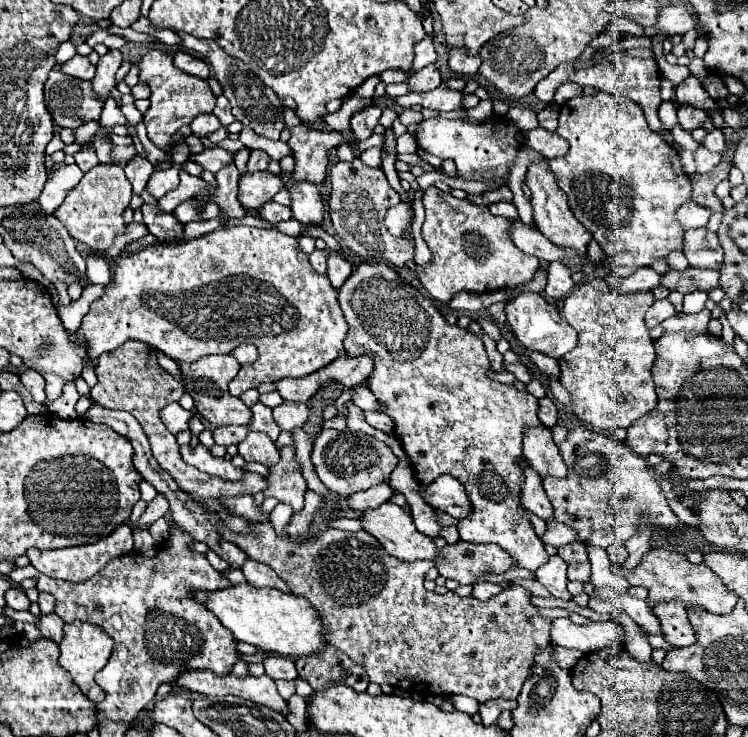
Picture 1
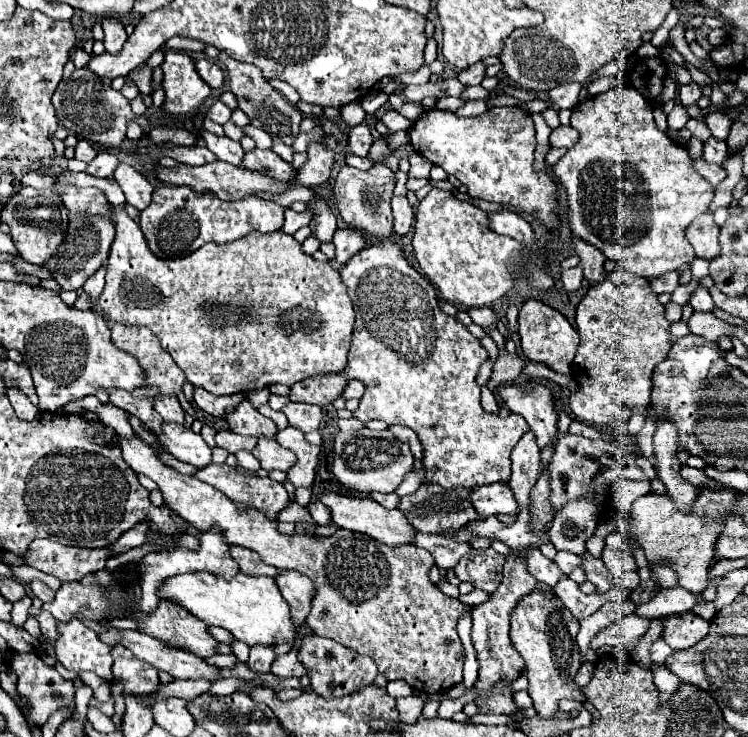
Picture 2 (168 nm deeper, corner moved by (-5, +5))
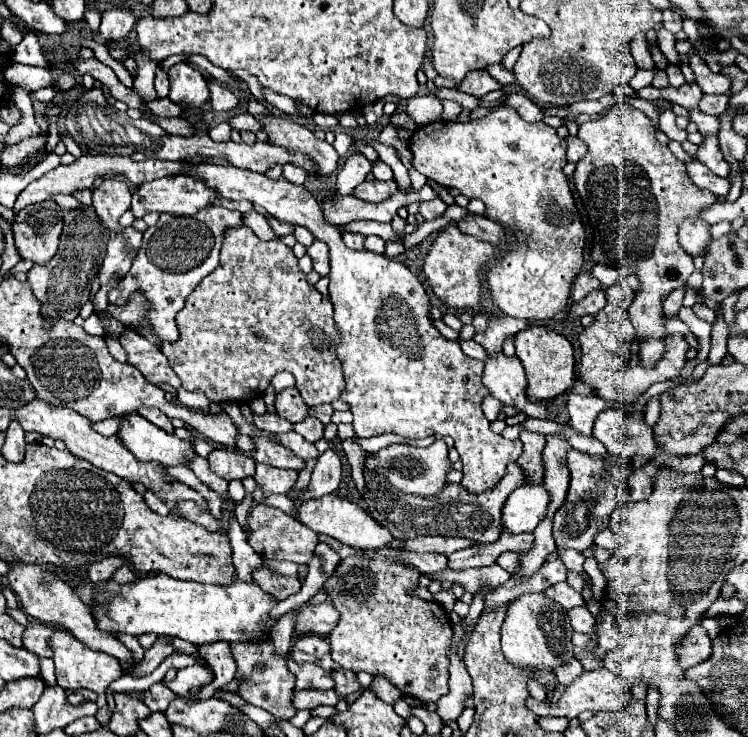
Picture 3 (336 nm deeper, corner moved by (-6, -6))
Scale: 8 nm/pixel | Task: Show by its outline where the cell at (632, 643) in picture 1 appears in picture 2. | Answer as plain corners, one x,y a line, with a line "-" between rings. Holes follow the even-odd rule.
653,665
651,667
655,675
655,687
659,689
659,705
667,705
667,701
677,693
679,689
679,677
675,677
667,667

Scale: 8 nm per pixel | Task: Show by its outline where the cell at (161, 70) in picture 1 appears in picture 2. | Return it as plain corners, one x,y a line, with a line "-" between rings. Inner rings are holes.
167,51
163,69
163,109
175,117
193,115
209,97
211,87
201,81
193,57
181,51

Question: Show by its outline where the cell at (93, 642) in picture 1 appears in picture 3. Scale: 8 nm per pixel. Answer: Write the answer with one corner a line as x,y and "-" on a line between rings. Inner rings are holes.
54,632
50,638
50,646
54,650
54,664
56,664
56,680
58,686
62,686
64,690
78,690
78,688
88,688
94,690
98,694
98,706
104,708
106,706
106,688
110,686
112,680
118,680
122,676
122,666
116,658
112,658
110,654
102,654
102,652
94,652
90,650
84,642
76,640
70,632

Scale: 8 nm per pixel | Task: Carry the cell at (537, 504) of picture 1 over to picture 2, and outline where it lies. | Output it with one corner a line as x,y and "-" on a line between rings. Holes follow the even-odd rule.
527,431
521,441
515,445
513,453
511,453
511,461
513,461
513,473
511,473
511,489
515,493
515,499
519,501
521,507
527,507
529,501
529,493
535,487
535,481
539,477
539,469
541,469
541,455
539,455
539,447
535,441
535,435
531,431

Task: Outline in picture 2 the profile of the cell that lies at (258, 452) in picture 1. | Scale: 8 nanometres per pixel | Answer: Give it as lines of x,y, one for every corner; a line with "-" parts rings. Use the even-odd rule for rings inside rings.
259,437
259,443
257,443
253,455
259,459
259,463
265,471
279,469
279,471
287,473
295,465
295,453
283,449
277,441
267,441
267,437

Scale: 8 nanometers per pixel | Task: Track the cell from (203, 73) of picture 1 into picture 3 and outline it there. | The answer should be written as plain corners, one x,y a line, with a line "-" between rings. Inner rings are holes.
210,80
208,82
208,90
210,90
210,104
212,104
212,108
216,112
228,112
238,104
236,94
228,86
224,86
220,82

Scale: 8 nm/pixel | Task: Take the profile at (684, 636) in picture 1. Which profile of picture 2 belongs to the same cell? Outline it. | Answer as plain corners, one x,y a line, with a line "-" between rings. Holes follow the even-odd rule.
695,613
669,615
663,619
663,625
663,639
673,651
693,647
709,633
709,623

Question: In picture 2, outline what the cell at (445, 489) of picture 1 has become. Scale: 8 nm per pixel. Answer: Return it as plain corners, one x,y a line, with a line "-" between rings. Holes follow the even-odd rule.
491,483
483,487
475,487
471,499
475,501
475,509
479,509
479,513
483,513
485,517
499,513
507,513
507,515
519,513
519,503
509,483

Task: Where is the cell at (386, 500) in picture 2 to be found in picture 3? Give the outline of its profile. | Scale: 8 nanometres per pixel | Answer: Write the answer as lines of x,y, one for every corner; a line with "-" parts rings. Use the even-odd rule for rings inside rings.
353,438
343,440
342,447
351,466
356,488
361,494
364,494
366,482
363,474
363,461
367,453
354,442

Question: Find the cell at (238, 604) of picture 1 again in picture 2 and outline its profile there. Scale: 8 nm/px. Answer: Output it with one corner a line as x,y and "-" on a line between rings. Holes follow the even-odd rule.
207,571
187,573
179,577
167,577
157,587
157,597
169,603
177,603
187,609
191,615
201,619
207,627
223,627
235,639
247,643
249,647
261,645
277,645
277,643
293,643
297,637
297,629
291,625
289,605
283,599
275,579
271,577
253,577
245,573
237,573
231,579
221,575
211,575

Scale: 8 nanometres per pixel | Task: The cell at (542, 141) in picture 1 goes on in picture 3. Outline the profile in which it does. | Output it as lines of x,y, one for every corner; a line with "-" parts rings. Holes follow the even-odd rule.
568,136
566,142
568,142
568,150
566,150
568,162
578,162
586,154
586,144
576,136

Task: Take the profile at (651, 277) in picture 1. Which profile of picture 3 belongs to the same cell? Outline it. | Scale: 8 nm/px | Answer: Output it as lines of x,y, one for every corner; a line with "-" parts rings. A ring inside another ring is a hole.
676,288
676,290
664,300
664,314
676,316
678,310
682,308
682,298
684,298
684,288

